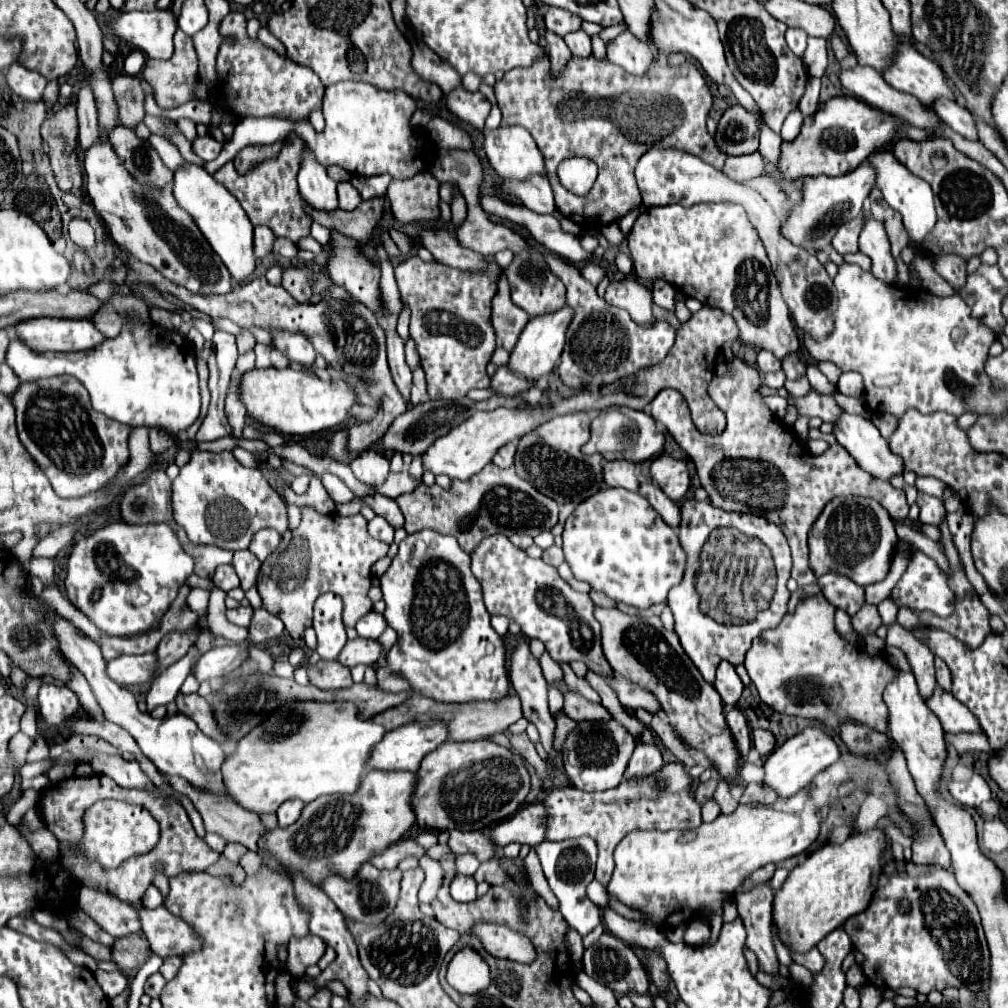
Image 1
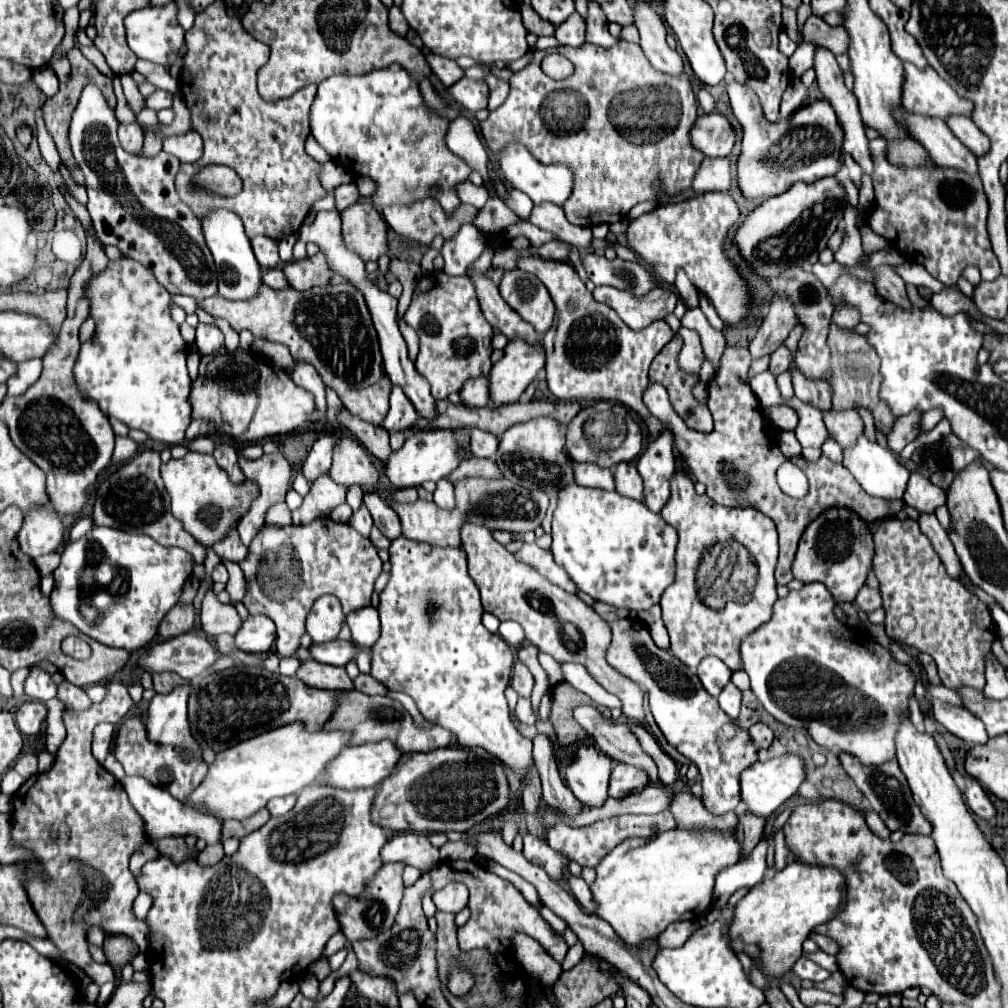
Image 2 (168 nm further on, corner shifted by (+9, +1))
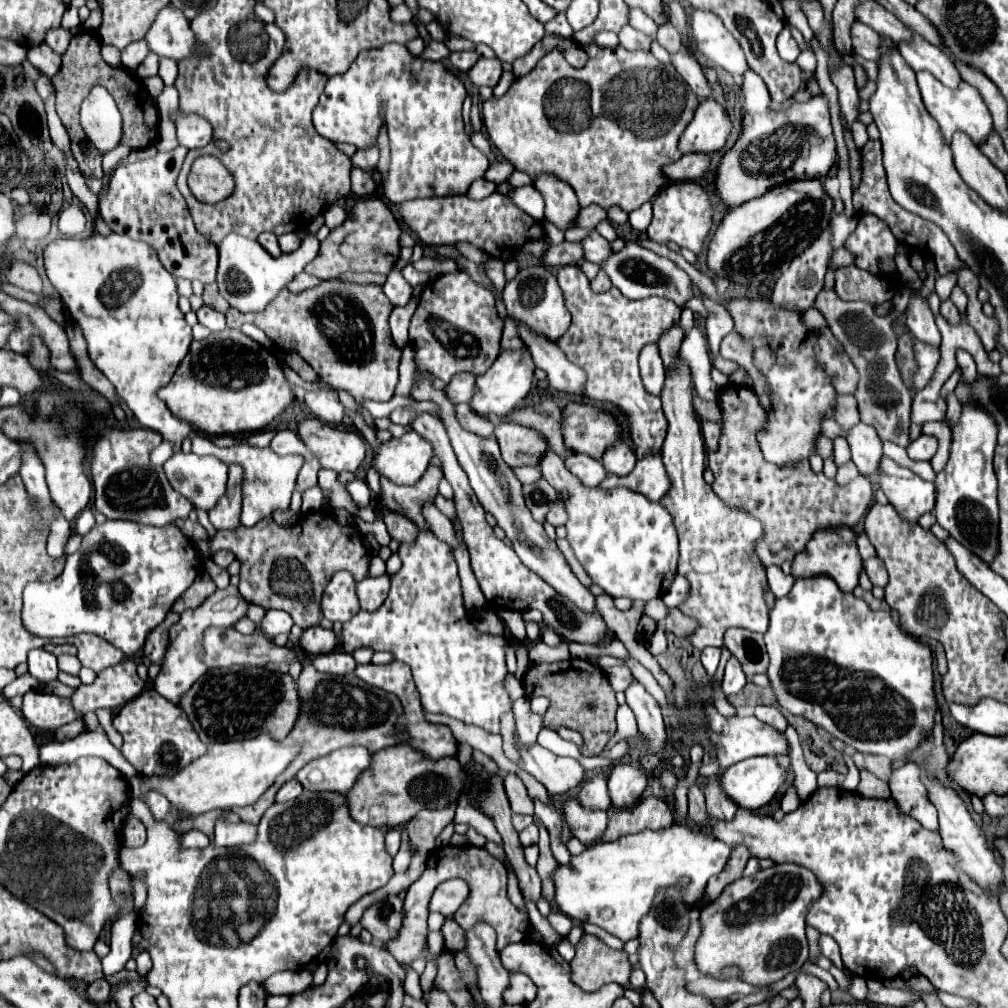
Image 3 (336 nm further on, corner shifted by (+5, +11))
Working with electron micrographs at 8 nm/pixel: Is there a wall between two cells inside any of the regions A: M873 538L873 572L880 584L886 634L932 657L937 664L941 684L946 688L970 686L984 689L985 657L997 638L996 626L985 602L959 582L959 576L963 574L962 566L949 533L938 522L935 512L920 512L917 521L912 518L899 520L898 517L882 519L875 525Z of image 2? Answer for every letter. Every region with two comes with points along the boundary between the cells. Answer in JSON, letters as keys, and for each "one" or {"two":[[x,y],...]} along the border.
{"A":{"two":[[917,521],[919,529],[939,555],[945,569],[958,579]]}}

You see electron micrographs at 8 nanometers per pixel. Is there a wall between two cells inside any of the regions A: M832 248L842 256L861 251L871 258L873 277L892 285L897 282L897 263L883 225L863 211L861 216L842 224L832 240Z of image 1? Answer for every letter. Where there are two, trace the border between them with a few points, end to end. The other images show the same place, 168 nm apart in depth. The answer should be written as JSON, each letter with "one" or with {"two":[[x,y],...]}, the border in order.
{"A":{"two":[[867,214],[859,233],[857,244],[859,250]]}}

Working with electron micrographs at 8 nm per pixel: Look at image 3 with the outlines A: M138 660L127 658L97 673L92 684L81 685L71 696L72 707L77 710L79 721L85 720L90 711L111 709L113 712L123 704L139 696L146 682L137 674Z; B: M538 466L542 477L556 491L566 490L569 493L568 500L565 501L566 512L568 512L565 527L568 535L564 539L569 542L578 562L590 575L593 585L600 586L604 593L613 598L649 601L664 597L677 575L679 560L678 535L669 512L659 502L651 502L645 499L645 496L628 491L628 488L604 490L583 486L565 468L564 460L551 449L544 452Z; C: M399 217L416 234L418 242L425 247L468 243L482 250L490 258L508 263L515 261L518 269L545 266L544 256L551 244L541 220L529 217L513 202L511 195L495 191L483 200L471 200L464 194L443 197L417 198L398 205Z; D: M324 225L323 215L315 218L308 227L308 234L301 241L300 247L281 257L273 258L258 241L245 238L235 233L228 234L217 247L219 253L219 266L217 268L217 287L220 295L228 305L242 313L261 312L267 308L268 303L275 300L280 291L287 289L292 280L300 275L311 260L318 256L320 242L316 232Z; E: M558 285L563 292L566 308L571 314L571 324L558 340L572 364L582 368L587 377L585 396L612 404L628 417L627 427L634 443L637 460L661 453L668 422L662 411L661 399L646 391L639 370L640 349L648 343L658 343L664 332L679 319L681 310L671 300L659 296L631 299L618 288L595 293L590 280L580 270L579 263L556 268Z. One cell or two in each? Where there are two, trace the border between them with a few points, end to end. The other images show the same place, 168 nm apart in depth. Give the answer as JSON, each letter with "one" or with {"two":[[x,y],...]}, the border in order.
{"A":"one","B":"one","C":"one","D":"one","E":"one"}

